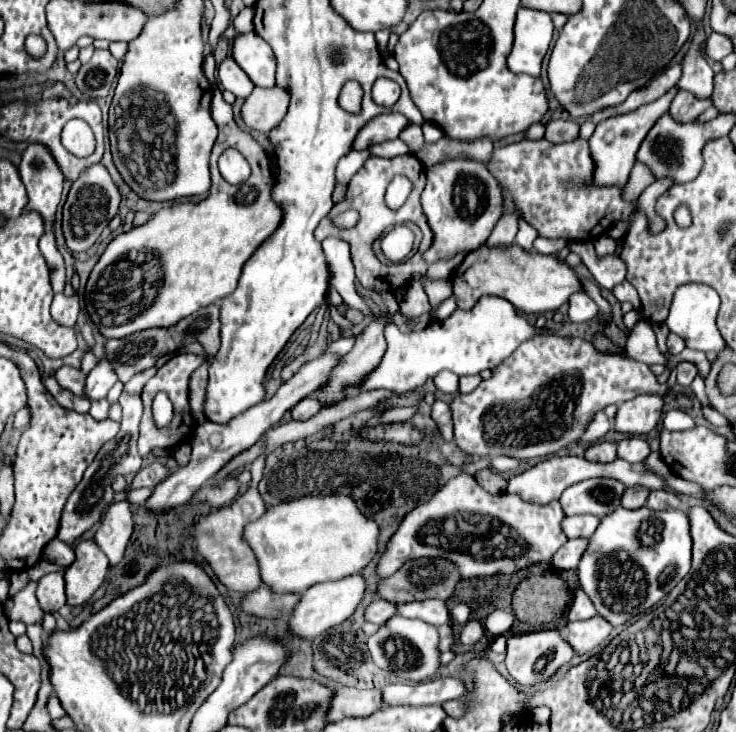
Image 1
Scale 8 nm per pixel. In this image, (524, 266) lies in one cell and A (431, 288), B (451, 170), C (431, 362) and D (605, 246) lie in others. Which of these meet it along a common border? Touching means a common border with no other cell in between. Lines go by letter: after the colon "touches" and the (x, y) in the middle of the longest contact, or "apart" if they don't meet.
A: touches (450, 288)
B: touches (477, 247)
C: touches (495, 296)
D: apart

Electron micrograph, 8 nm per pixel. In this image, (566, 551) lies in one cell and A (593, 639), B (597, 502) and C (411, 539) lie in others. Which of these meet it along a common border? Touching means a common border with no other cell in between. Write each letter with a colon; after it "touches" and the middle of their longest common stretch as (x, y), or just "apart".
A: apart
B: apart
C: touches (556, 551)

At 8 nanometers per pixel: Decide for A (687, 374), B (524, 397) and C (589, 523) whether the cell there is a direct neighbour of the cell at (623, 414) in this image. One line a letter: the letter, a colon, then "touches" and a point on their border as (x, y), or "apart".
A: apart
B: touches (641, 394)
C: apart

